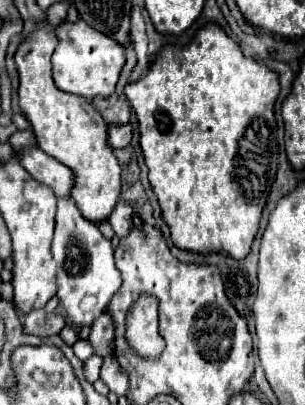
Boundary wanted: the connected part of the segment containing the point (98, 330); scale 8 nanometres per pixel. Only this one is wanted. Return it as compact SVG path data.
M105 308L91 326L91 344L95 348L95 354L101 358L107 358L113 354L114 343L113 318L109 318L109 310Z

